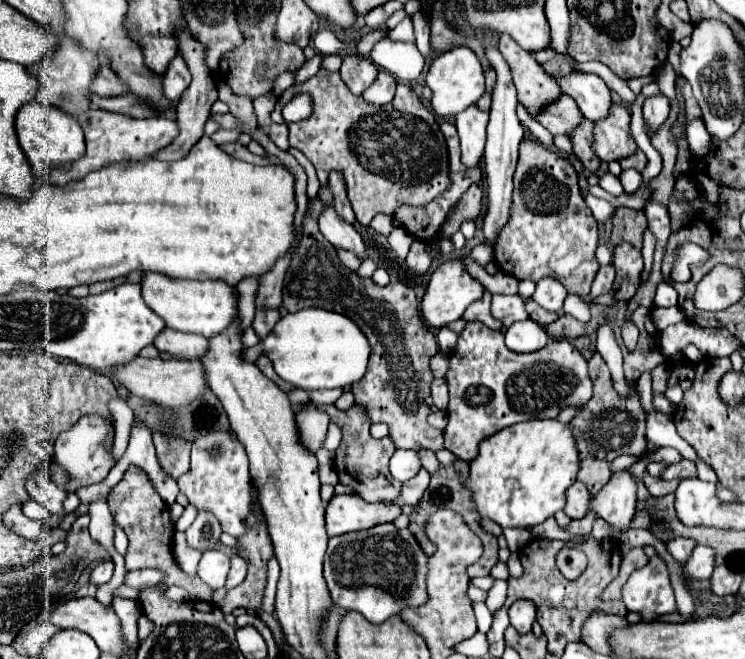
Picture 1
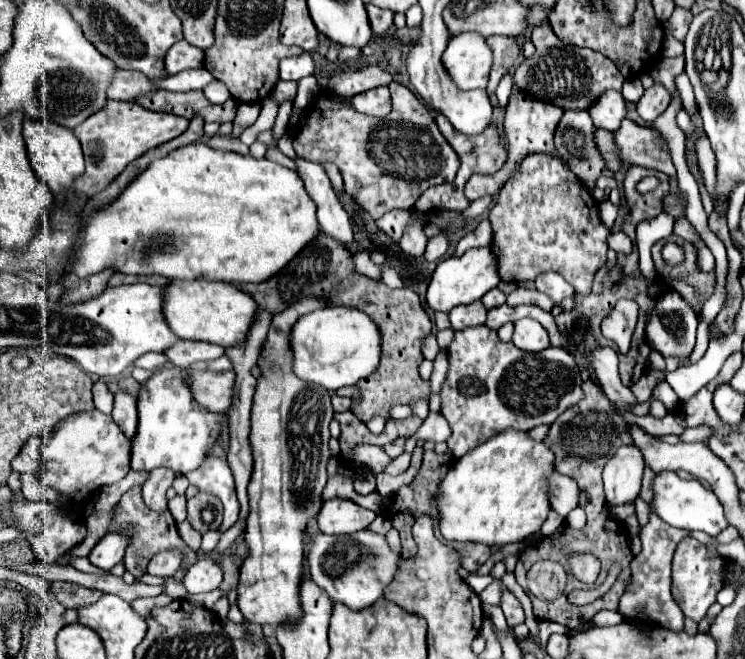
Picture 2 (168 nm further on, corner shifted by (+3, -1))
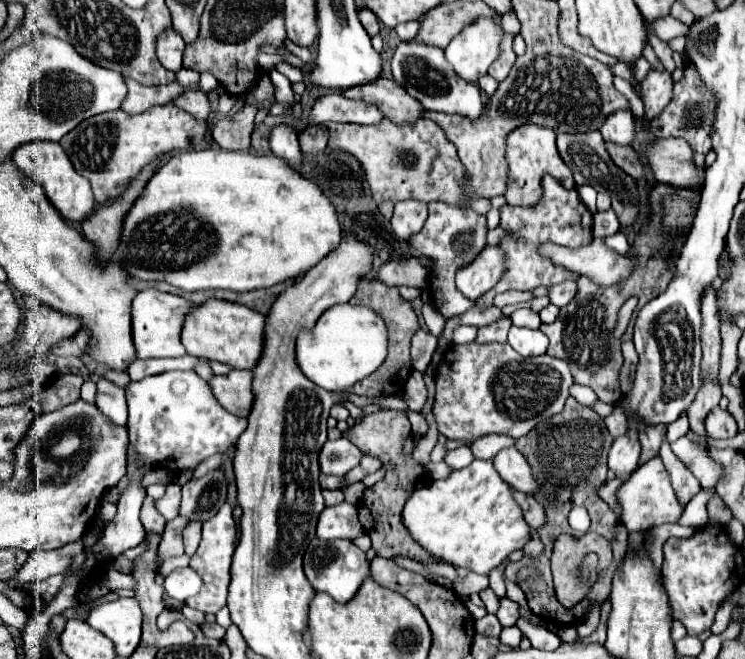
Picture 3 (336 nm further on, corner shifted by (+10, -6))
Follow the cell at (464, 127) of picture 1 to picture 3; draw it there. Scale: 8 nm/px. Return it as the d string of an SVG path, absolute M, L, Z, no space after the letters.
M415 39L403 41L391 59L391 69L395 83L401 83L401 87L405 87L405 91L409 91L409 95L413 95L423 105L423 109L441 111L447 115L465 115L467 119L479 119L483 111L479 87L457 77L453 67L445 61L443 49L417 43Z

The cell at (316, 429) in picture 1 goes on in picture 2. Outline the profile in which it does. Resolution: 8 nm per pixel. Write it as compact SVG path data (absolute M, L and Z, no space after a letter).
M304 298L288 310L274 314L272 324L262 346L258 366L262 376L256 384L254 406L252 406L252 432L250 432L250 450L254 458L254 470L248 484L250 498L250 514L244 532L244 542L248 548L248 556L240 566L240 584L238 584L238 608L244 614L246 622L260 626L280 626L288 622L296 622L302 616L300 610L300 584L304 574L304 540L312 526L316 524L316 516L322 508L322 490L328 482L328 460L330 460L330 430L328 424L334 416L330 394L322 386L300 380L292 372L292 350L290 350L290 332L294 322L318 308L324 308L324 298Z

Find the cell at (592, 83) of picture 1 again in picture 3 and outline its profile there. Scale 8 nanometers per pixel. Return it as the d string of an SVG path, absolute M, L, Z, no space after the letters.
M615 111L605 119L601 125L601 135L605 141L619 143L619 145L631 145L633 141L633 113L631 111Z

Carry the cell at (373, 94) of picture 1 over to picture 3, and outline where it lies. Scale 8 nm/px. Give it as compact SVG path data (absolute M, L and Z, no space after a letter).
M339 93L325 95L317 99L309 113L309 123L319 125L327 121L337 121L337 123L359 123L359 125L373 125L383 119L381 109L373 107L373 103L365 101L355 101L355 99L345 99Z

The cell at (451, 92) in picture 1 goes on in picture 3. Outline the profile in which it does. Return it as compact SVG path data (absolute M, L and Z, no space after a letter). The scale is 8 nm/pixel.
M479 19L467 31L451 39L445 47L445 59L461 79L475 85L499 55L501 33L499 23Z

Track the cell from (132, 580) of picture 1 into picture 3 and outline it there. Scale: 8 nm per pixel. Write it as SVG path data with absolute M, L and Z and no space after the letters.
M177 517L177 519L167 523L167 527L163 531L163 537L161 537L161 543L159 543L159 551L157 551L161 561L165 561L169 557L179 557L179 555L185 553L183 551L183 541L181 541L181 531L187 523L189 521L185 517Z

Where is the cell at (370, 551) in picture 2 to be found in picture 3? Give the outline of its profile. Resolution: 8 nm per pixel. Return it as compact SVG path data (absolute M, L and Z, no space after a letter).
M313 539L305 551L303 559L303 569L307 575L307 581L317 593L327 593L331 595L337 603L349 603L363 581L369 577L369 559L367 555L349 539L337 539L337 541L321 541Z

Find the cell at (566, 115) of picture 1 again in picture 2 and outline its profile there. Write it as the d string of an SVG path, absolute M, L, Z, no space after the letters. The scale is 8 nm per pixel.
M564 112L556 134L556 150L568 162L570 170L592 190L600 176L612 176L614 172L606 168L598 146L594 142L596 126L588 112Z

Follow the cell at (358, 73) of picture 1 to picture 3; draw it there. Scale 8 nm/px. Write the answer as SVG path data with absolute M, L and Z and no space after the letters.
M375 79L373 83L365 83L365 87L349 87L343 91L343 95L349 99L377 103L383 115L395 123L417 121L423 113L419 101L391 79Z

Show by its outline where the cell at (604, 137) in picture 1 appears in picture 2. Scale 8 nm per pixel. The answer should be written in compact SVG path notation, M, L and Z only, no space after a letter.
M628 118L622 122L620 130L614 132L614 140L624 164L644 166L672 176L676 174L676 168L672 164L668 148L656 144L658 138L660 138L660 132L656 128L638 126Z

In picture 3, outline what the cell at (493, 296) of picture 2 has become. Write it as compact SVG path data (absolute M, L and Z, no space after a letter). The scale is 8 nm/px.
M475 305L473 309L465 311L465 315L459 315L459 317L453 317L453 319L447 321L445 331L443 331L445 341L447 341L447 345L451 345L449 335L451 335L451 331L457 325L475 325L475 327L481 327L481 325L493 323L493 319L499 319L499 317L503 317L503 313L497 307L479 307L479 305Z

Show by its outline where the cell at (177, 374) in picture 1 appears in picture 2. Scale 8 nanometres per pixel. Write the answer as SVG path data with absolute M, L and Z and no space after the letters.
M202 370L190 376L190 386L196 402L212 412L228 412L234 400L234 370L228 372L212 372Z

